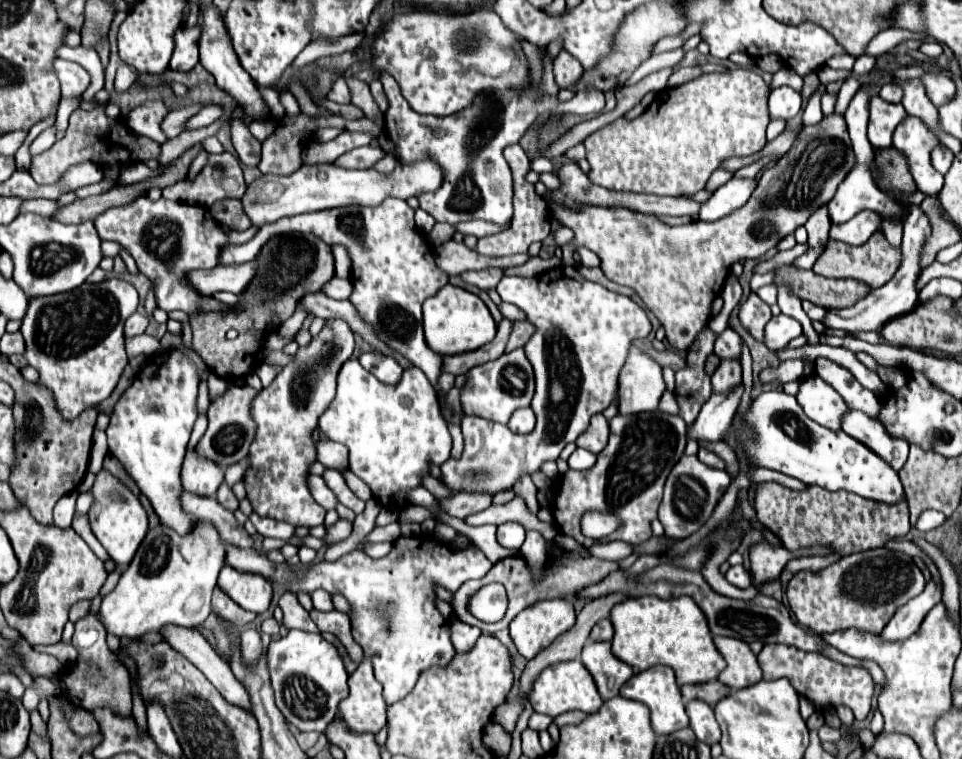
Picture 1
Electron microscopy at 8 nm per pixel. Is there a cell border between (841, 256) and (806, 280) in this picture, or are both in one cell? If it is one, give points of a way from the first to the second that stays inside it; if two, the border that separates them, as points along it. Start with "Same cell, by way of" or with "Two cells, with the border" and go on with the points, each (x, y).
Two cells, with the border (812, 270), (815, 274), (821, 275), (825, 278), (850, 278), (858, 281), (863, 281), (864, 283), (870, 285), (870, 287), (873, 287), (873, 289)

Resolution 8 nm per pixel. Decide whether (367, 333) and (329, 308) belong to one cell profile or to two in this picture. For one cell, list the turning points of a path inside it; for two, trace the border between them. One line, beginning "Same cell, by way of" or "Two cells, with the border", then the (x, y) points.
Same cell, by way of (331, 306)

